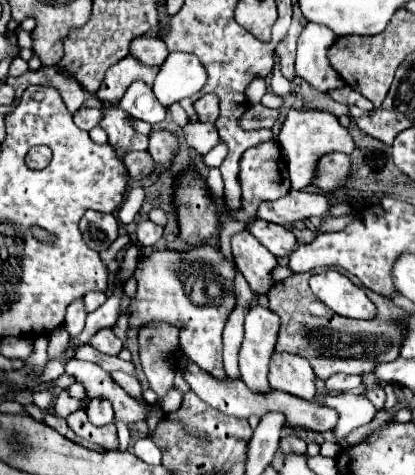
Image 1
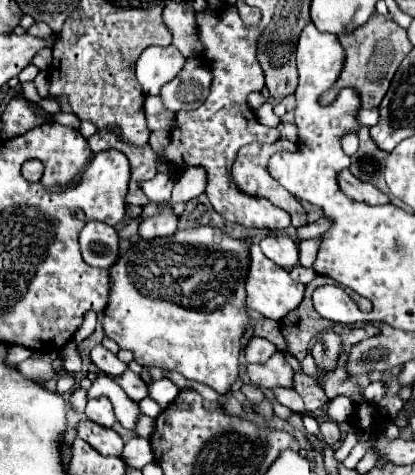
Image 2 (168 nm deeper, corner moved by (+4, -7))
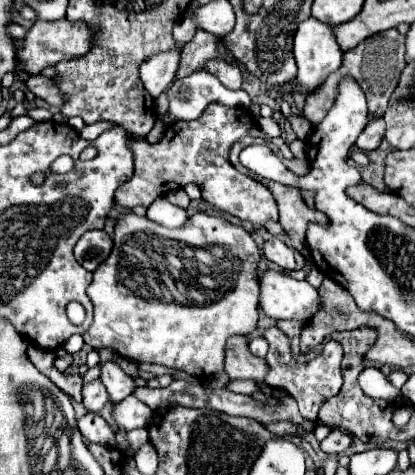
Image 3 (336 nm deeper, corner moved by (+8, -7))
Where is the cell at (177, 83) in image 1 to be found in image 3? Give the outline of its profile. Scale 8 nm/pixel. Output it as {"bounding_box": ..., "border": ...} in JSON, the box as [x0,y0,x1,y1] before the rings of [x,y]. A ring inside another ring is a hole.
{"bounding_box":[168,72,250,120],"border":[[[192,72],[192,76],[184,76],[174,80],[168,88],[170,102],[170,118],[176,120],[196,120],[210,102],[222,102],[226,106],[250,106],[250,96],[240,88],[232,92],[224,88],[220,80],[210,72]]]}

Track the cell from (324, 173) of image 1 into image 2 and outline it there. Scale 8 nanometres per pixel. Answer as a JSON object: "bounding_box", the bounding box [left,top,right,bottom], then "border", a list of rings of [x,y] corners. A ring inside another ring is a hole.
{"bounding_box":[338,170,392,204],"border":[[[344,170],[340,172],[338,176],[338,184],[342,188],[342,192],[358,202],[364,202],[364,204],[388,204],[392,202],[386,194],[382,194],[376,186],[368,184],[368,182],[362,182],[358,180],[356,176],[352,176],[352,172]]]}

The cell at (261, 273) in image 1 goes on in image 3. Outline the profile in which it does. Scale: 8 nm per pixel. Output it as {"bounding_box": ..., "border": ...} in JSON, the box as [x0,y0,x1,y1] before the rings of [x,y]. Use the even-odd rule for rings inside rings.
{"bounding_box":[260,270,318,322],"border":[[[264,270],[260,280],[260,308],[274,320],[306,322],[318,310],[318,290],[282,270]]]}

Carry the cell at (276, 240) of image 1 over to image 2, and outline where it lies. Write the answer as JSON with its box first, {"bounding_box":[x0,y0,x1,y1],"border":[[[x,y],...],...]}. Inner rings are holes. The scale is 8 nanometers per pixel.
{"bounding_box":[260,236,298,268],"border":[[[266,236],[260,248],[266,258],[282,268],[294,268],[298,264],[298,244],[288,236]]]}

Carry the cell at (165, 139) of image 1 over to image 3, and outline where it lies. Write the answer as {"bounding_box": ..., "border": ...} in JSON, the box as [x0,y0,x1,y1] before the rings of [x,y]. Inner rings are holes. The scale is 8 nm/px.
{"bounding_box":[146,196,186,228],"border":[[[160,196],[160,200],[154,200],[148,206],[146,218],[166,228],[180,228],[186,222],[186,210],[174,206],[166,196]]]}

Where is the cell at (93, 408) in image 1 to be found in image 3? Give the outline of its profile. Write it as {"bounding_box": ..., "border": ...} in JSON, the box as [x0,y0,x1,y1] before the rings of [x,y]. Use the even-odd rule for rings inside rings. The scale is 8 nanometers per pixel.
{"bounding_box":[82,378,108,414],"border":[[[100,378],[86,384],[82,388],[82,396],[84,396],[84,400],[82,400],[84,408],[94,414],[98,414],[104,408],[104,404],[108,402],[108,392],[104,392],[104,384],[100,384]]]}

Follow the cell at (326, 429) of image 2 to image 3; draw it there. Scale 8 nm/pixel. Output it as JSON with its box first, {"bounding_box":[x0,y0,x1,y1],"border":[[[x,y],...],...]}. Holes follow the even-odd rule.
{"bounding_box":[320,430,350,454],"border":[[[332,430],[332,432],[320,442],[322,452],[328,452],[328,454],[342,454],[348,446],[350,446],[350,436],[348,436],[344,430]]]}

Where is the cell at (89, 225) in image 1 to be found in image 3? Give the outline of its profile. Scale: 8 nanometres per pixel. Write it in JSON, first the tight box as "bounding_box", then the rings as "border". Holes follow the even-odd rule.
{"bounding_box":[74,230,112,272],"border":[[[104,230],[84,232],[74,248],[76,260],[90,272],[108,258],[108,252],[112,252],[112,238]]]}

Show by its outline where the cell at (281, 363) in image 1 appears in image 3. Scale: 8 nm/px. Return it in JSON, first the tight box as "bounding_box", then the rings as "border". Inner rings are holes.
{"bounding_box":[226,336,268,382],"border":[[[234,336],[226,348],[226,374],[230,378],[264,382],[264,376],[268,374],[268,362],[264,358],[252,356],[244,336]]]}

